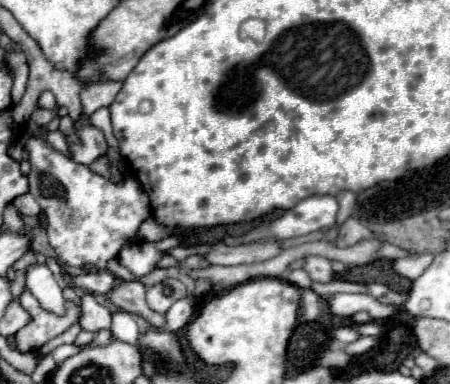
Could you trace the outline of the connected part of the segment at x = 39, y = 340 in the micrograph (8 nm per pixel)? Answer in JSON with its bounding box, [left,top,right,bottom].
[16,288,78,352]

